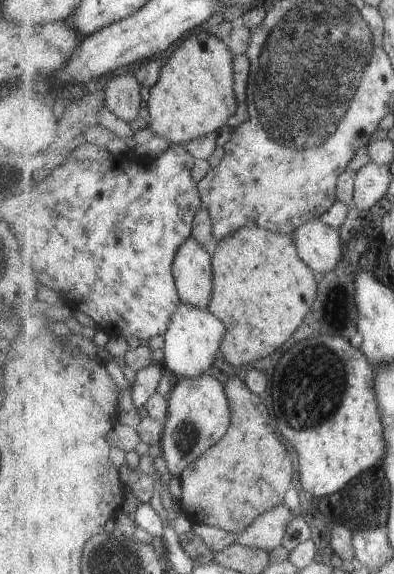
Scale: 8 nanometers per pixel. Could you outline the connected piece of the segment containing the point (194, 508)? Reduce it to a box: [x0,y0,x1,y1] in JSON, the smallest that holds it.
[180,375,294,534]

